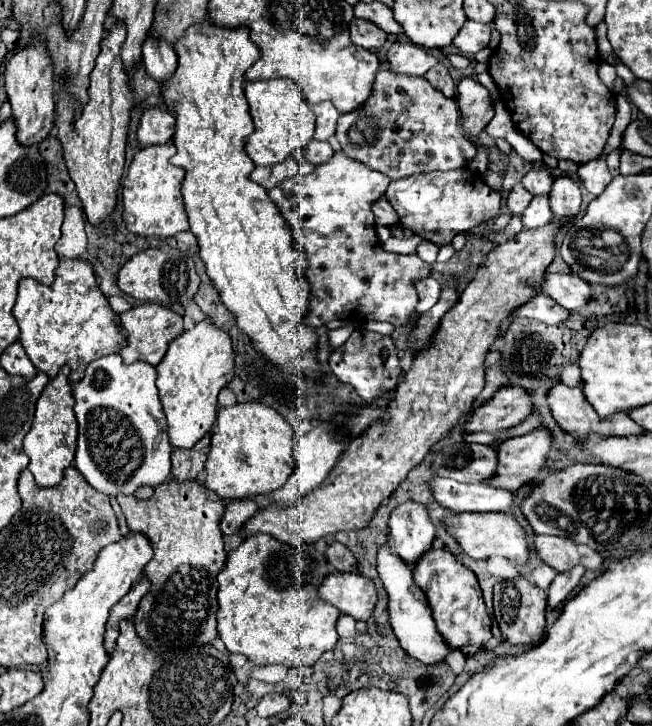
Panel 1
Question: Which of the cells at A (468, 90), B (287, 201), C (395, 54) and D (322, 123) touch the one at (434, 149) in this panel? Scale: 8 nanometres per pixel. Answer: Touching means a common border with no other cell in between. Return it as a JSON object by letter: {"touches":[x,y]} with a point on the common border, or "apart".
{"A":{"touches":[461,120]},"B":{"touches":[366,165]},"C":{"touches":[402,72]},"D":{"touches":[336,123]}}

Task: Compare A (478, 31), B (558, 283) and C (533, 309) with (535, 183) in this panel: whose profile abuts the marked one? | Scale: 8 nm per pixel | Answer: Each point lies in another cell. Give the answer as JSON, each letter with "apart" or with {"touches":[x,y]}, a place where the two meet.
{"A":"apart","B":"apart","C":"apart"}

